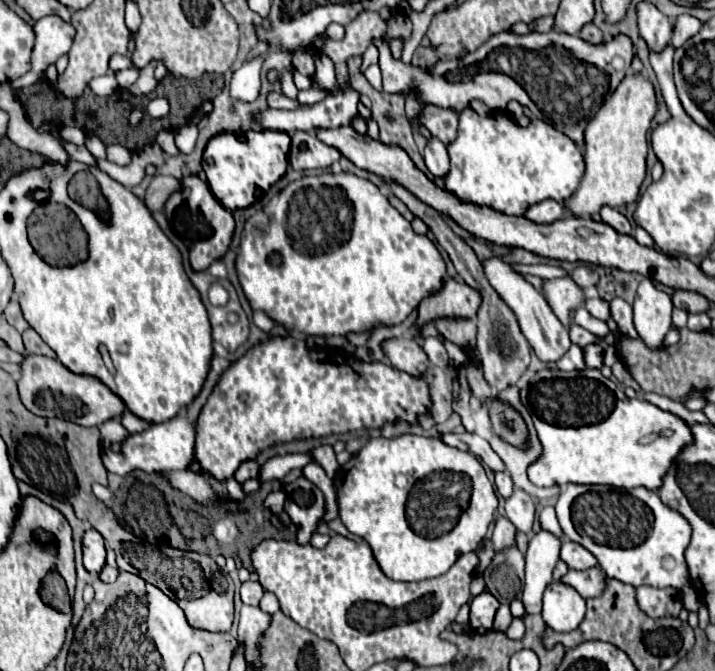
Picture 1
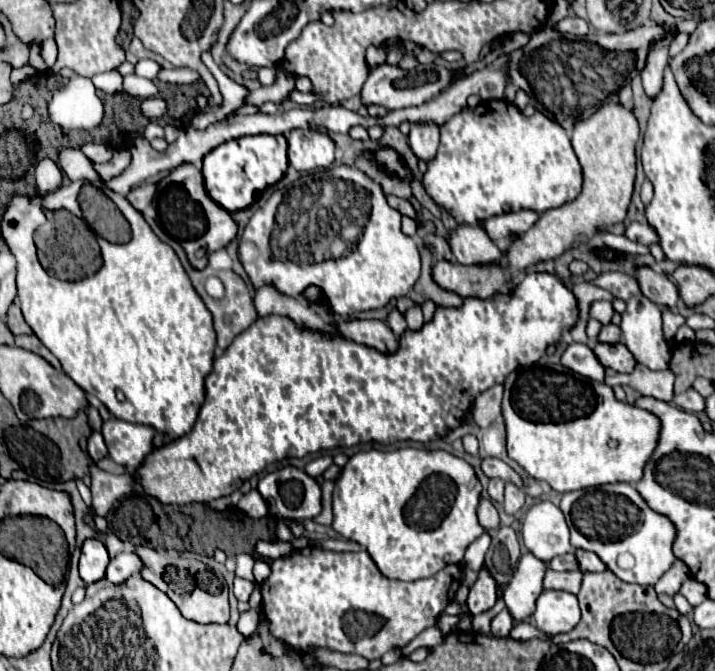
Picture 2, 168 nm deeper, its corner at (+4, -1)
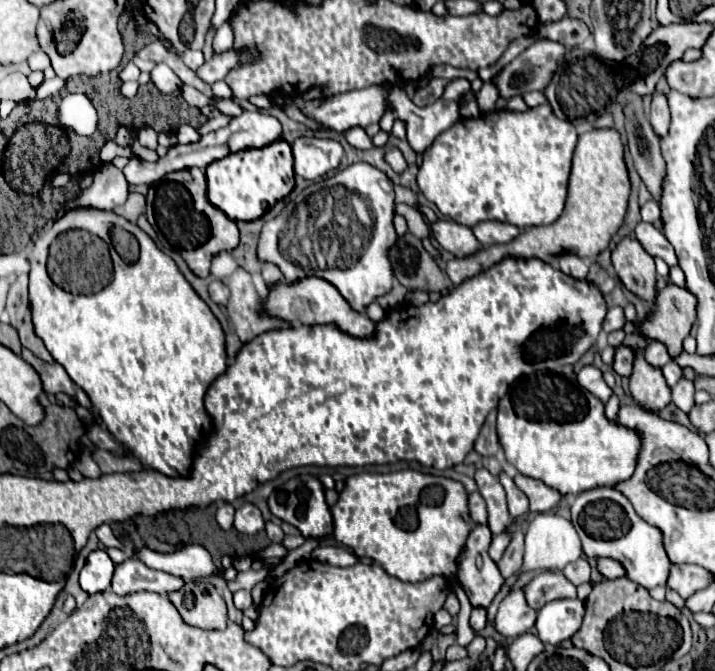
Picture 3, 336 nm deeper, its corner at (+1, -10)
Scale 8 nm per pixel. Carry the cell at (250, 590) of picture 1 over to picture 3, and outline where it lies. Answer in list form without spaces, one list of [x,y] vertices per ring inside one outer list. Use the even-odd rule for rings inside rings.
[[[237,590],[237,592],[233,594],[233,598],[235,598],[235,606],[237,606],[239,610],[245,610],[245,608],[249,608],[249,606],[253,604],[251,592],[247,592],[247,590]]]

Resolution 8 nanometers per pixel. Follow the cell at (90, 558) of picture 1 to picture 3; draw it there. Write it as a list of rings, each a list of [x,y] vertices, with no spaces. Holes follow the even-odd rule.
[[[95,550],[89,554],[83,570],[81,570],[81,588],[87,594],[97,594],[103,590],[109,590],[111,586],[111,576],[113,576],[113,560],[107,556],[105,550]]]

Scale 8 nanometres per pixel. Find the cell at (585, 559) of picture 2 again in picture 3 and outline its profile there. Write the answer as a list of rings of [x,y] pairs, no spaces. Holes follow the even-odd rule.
[[[599,558],[599,560],[597,560],[597,570],[599,570],[601,576],[605,576],[605,578],[621,578],[621,576],[625,576],[623,566],[621,566],[619,562],[611,560],[611,558]]]

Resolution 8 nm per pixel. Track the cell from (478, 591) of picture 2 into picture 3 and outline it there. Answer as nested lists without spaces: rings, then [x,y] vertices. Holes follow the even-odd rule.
[[[475,526],[459,558],[459,580],[475,608],[487,608],[503,586],[503,576],[487,554],[491,538],[487,526]]]

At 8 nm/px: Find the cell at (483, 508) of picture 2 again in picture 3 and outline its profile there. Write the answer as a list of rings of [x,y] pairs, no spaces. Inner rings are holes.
[[[479,492],[469,494],[469,512],[471,512],[473,524],[487,524],[487,506]]]

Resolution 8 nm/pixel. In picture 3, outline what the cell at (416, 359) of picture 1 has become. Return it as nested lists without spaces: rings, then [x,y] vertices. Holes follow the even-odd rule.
[[[303,278],[299,282],[291,286],[287,284],[277,284],[271,294],[269,294],[269,302],[265,304],[267,312],[271,316],[279,316],[287,322],[301,322],[301,324],[307,324],[307,326],[315,326],[315,324],[335,324],[341,332],[347,332],[349,336],[355,336],[355,338],[371,338],[375,336],[375,322],[369,320],[367,314],[363,312],[355,312],[347,302],[345,298],[337,292],[337,288],[321,278]]]

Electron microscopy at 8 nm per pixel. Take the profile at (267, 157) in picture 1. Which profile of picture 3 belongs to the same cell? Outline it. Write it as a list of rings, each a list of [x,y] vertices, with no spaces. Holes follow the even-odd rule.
[[[275,140],[263,148],[249,148],[233,152],[223,160],[215,160],[207,166],[207,196],[213,206],[225,212],[231,220],[257,220],[269,206],[285,198],[293,186],[293,156],[291,146],[285,140]]]

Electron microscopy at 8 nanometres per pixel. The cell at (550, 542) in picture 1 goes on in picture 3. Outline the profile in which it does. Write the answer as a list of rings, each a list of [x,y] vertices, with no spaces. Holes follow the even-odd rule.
[[[517,588],[505,596],[495,616],[495,628],[505,638],[517,638],[533,628],[537,612],[527,604],[525,590]]]

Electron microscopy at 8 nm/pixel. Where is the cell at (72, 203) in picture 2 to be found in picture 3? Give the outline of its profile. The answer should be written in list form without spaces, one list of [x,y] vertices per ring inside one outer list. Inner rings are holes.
[[[71,208],[61,218],[45,225],[40,235],[34,235],[32,241],[33,249],[28,258],[31,267],[28,294],[35,334],[43,340],[51,356],[65,368],[69,378],[91,398],[107,430],[117,442],[121,442],[145,466],[165,476],[187,476],[195,444],[211,428],[211,418],[203,406],[205,390],[227,368],[225,338],[219,320],[191,288],[191,284],[187,284],[177,264],[165,252],[161,252],[137,224],[113,211]],[[113,226],[123,226],[139,240],[141,260],[135,264],[123,262],[112,248],[109,231]],[[73,228],[91,232],[110,247],[114,266],[113,282],[95,296],[71,296],[55,286],[47,272],[49,246],[59,232]]]

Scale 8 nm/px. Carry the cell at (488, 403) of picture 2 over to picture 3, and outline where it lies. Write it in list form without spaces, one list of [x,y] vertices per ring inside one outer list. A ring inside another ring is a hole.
[[[495,410],[487,416],[487,420],[479,432],[479,438],[475,442],[475,450],[481,456],[495,456],[499,452],[499,436],[495,432]]]

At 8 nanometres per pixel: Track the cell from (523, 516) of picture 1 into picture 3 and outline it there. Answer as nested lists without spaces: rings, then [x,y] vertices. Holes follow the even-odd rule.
[[[505,472],[499,474],[499,482],[503,484],[503,488],[505,488],[505,492],[507,492],[509,514],[511,514],[513,518],[523,516],[523,514],[529,510],[529,500],[527,500],[527,496],[515,486],[515,482],[513,482]]]

